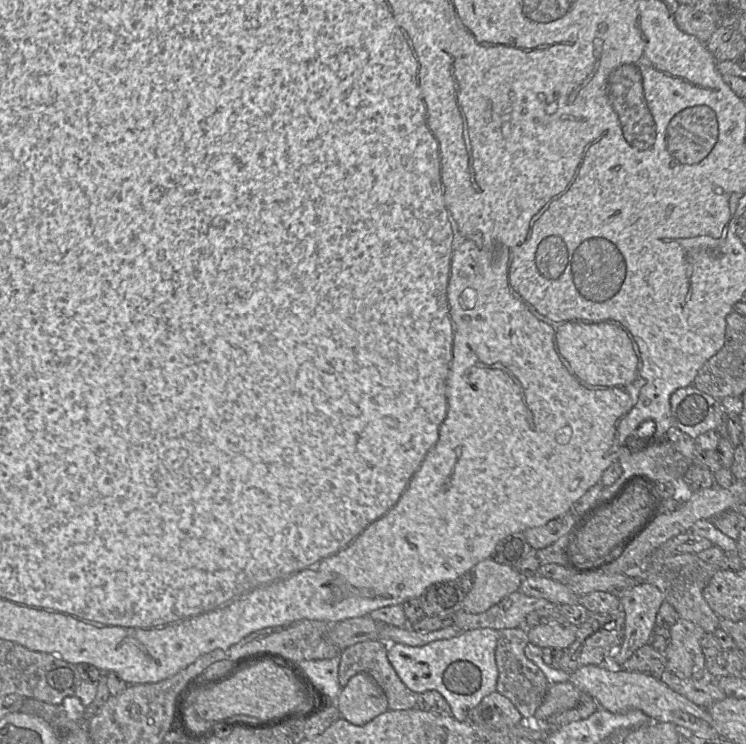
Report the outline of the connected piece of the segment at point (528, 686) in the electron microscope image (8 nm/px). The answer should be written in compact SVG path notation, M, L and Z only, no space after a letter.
M526 627L498 631L499 638L495 649L498 669L496 691L508 698L523 718L531 718L542 703L550 683L540 668L525 656L525 647L529 643Z

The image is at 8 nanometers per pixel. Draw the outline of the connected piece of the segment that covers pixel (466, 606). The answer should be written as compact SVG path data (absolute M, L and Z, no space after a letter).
M489 558L479 562L472 570L475 582L462 606L462 611L466 613L483 613L508 595L519 591L522 575L513 567Z

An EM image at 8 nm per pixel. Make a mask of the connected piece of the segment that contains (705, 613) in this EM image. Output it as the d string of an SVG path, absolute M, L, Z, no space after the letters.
M679 554L669 557L650 556L644 562L643 581L657 587L671 604L680 618L688 620L705 632L714 633L719 628L720 617L710 608L703 591L713 575L719 570L716 565L702 561L696 554Z

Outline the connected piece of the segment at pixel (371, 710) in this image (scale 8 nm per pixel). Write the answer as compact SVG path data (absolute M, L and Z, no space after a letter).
M359 673L350 678L335 706L343 719L357 726L365 725L388 710L383 689L367 673Z

